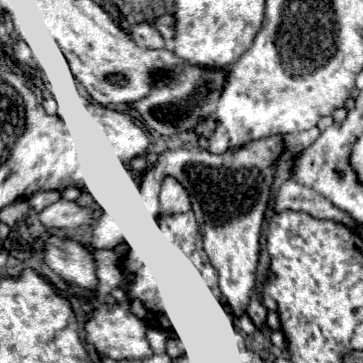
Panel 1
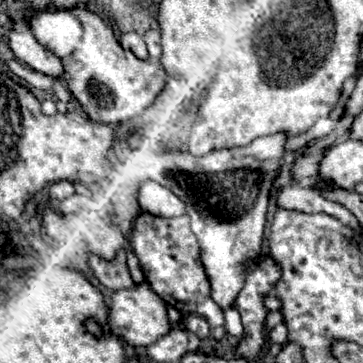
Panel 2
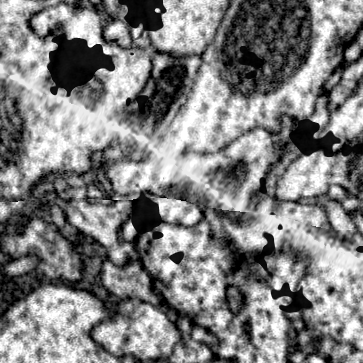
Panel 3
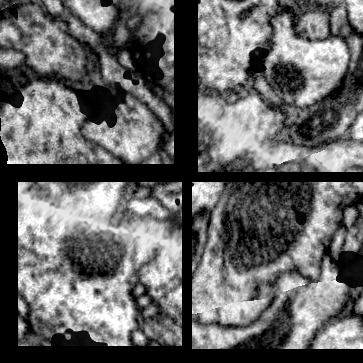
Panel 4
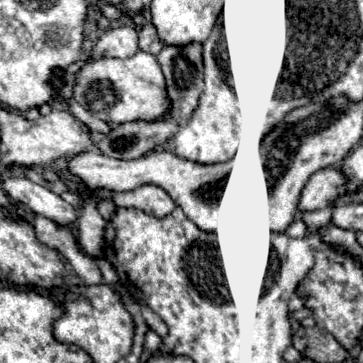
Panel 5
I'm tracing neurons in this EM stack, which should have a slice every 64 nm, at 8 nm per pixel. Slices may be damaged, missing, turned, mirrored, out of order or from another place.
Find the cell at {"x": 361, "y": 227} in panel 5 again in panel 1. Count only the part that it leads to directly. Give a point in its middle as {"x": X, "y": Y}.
{"x": 293, "y": 197}

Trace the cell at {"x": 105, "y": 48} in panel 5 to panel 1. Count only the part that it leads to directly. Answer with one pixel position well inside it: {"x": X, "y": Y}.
{"x": 145, "y": 35}

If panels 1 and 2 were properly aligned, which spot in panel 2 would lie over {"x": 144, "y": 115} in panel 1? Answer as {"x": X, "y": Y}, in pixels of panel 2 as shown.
{"x": 119, "y": 140}

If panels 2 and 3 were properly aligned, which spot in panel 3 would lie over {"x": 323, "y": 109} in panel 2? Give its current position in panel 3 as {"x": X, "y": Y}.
{"x": 296, "y": 112}

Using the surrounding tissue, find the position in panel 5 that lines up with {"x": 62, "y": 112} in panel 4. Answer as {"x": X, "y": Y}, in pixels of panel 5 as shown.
{"x": 38, "y": 314}

